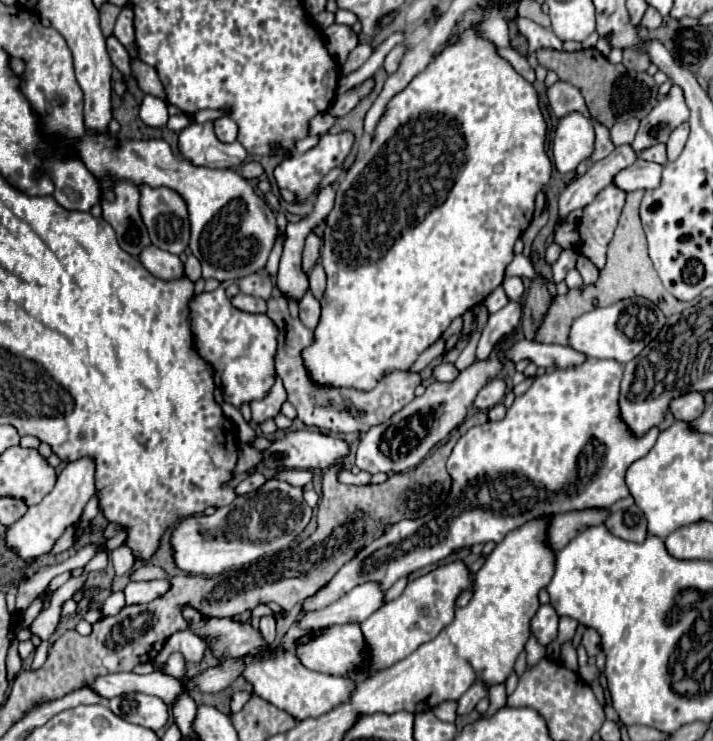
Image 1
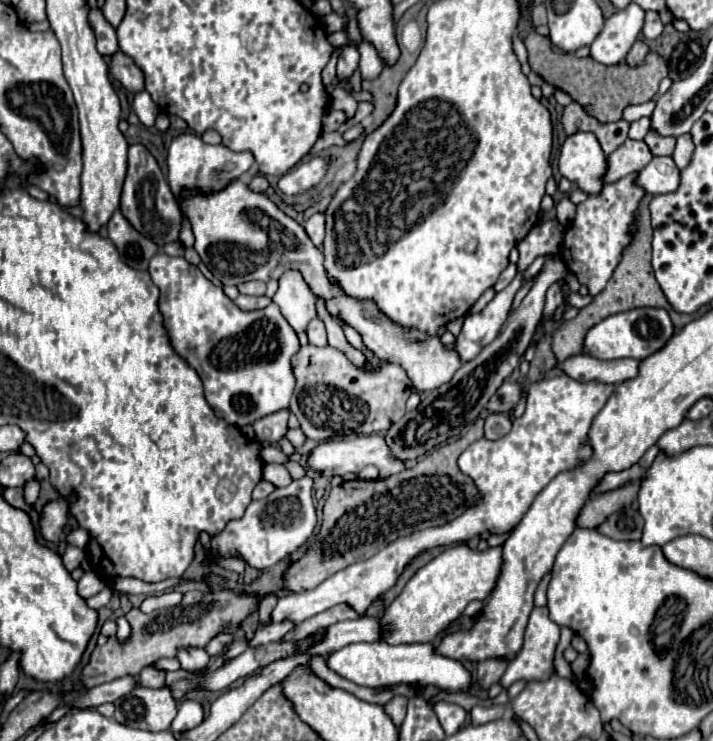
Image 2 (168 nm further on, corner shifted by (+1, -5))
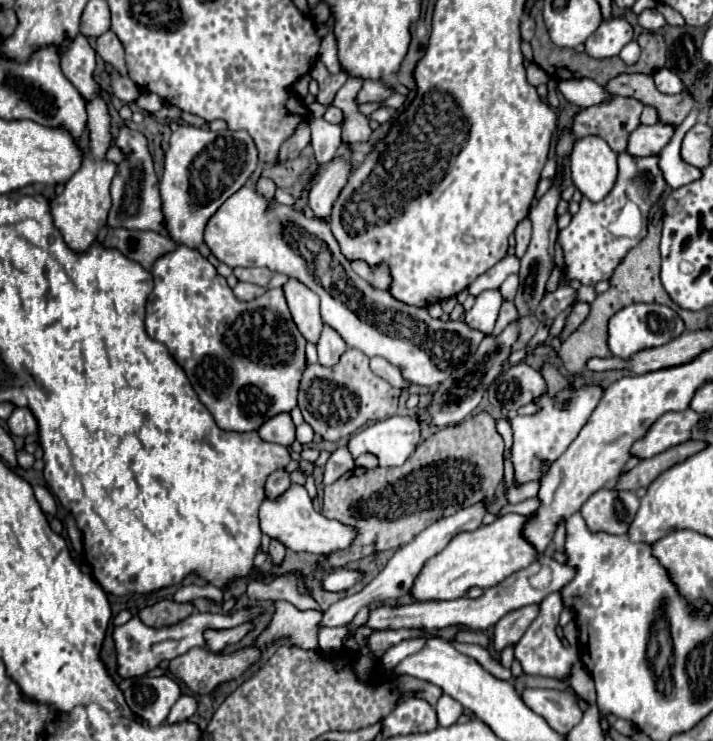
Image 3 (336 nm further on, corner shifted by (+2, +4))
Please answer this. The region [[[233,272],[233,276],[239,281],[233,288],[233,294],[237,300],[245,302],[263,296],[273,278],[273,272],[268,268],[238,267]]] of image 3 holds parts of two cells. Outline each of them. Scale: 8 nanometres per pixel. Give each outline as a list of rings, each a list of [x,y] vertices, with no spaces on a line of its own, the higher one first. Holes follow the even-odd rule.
[[[238,267],[233,272],[233,276],[236,276],[238,281],[256,284],[256,286],[263,286],[264,288],[269,286],[269,282],[273,278],[273,272],[268,268]]]
[[[237,282],[235,288],[233,288],[233,294],[237,300],[249,302],[263,296],[268,288],[263,286],[256,286],[256,284],[249,284],[247,282]]]

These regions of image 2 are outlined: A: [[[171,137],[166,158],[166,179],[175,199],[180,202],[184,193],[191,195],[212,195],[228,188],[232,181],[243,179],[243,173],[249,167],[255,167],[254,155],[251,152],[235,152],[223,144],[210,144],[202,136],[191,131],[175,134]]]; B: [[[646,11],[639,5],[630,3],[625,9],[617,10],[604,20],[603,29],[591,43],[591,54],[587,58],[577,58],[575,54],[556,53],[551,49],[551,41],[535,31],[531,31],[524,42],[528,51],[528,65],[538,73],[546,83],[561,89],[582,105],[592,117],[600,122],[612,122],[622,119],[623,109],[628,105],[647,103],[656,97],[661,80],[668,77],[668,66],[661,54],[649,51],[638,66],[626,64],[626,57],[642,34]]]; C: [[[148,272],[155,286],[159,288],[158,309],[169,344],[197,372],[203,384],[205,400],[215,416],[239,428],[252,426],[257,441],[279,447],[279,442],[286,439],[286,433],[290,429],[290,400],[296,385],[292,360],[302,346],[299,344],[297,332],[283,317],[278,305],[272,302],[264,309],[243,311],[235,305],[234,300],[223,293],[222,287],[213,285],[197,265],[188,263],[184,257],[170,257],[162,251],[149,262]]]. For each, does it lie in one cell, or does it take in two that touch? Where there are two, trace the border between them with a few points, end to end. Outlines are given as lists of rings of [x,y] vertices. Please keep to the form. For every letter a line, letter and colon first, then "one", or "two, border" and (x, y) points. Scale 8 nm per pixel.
A: one
B: two, border (590, 56), (603, 64), (624, 63)
C: two, border (289, 410), (277, 410), (262, 416), (251, 425)

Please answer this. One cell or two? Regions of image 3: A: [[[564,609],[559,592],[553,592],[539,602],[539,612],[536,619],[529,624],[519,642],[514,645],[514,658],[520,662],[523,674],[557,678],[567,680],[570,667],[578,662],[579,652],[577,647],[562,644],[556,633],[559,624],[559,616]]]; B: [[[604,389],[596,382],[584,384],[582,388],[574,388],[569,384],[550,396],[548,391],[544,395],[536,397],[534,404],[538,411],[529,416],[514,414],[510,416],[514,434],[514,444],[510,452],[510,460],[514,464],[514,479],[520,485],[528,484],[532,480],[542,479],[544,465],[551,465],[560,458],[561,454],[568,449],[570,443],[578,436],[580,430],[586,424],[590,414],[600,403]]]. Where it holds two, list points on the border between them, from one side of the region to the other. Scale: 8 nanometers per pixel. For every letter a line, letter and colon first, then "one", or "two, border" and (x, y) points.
A: one
B: one

